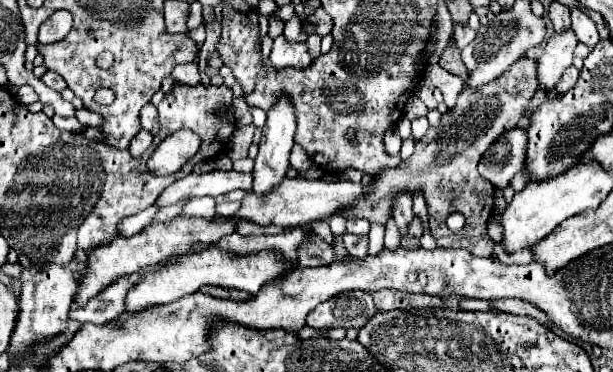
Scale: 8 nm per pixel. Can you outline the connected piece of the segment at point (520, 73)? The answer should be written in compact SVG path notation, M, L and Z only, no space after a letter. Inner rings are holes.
M521 57L513 67L509 67L495 81L481 85L477 89L465 87L459 93L457 105L441 115L441 123L427 131L415 147L415 153L395 169L383 169L367 181L365 189L373 193L369 201L361 201L357 209L349 213L339 213L345 219L367 219L369 223L387 225L393 213L393 199L401 191L423 191L427 209L429 209L429 227L431 235L445 249L465 249L477 257L489 257L493 253L495 241L487 235L487 221L493 213L493 187L481 175L477 175L477 163L487 147L505 131L517 127L517 121L523 117L527 101L537 91L535 77L537 63L529 57ZM453 211L461 211L467 221L459 233L447 229L445 219Z

